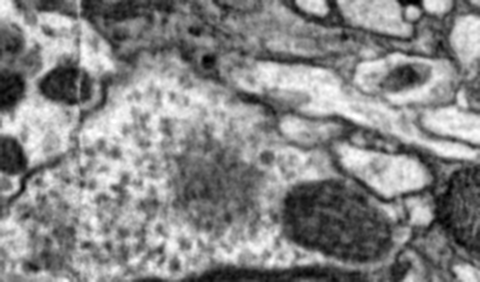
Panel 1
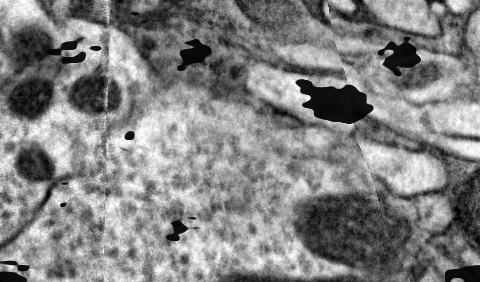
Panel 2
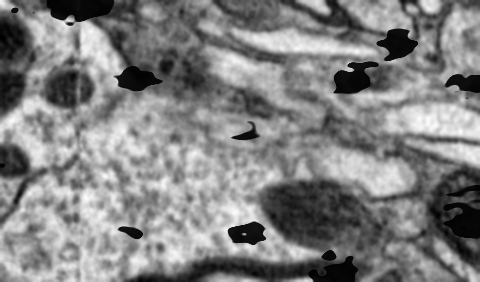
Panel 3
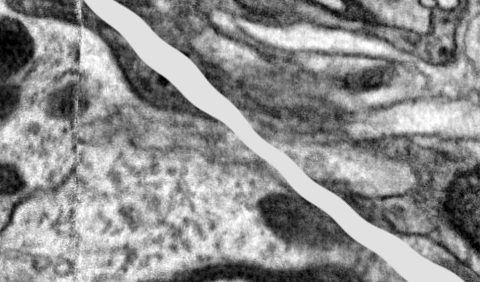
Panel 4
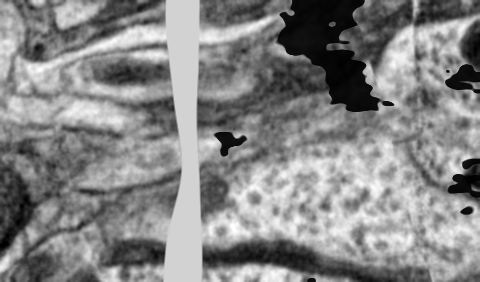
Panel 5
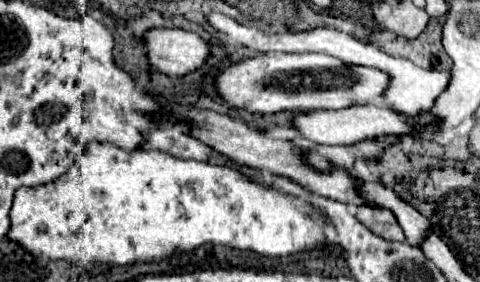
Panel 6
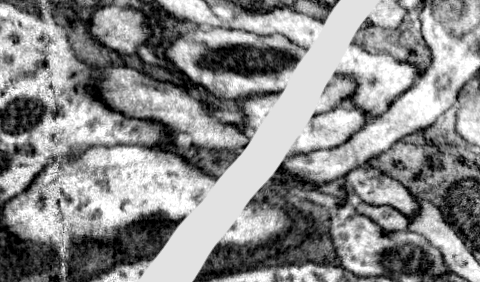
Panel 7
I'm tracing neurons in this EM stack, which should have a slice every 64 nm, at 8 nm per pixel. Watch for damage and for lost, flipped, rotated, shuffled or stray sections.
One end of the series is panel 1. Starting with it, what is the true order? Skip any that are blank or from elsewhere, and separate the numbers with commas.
1, 2, 3, 4, 5, 6, 7

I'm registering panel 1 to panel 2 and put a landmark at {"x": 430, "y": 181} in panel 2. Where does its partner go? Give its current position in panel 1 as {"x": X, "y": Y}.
{"x": 409, "y": 183}

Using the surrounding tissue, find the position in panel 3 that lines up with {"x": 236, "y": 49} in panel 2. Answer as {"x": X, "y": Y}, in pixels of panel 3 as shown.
{"x": 207, "y": 38}

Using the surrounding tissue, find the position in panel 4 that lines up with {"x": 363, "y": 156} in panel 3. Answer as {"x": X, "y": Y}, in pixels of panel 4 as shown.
{"x": 374, "y": 154}

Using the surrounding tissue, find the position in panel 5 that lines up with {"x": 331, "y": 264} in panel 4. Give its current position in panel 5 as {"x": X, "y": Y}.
{"x": 129, "y": 244}

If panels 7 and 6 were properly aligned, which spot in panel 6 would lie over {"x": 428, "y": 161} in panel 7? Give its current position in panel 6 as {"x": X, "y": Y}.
{"x": 430, "y": 171}

